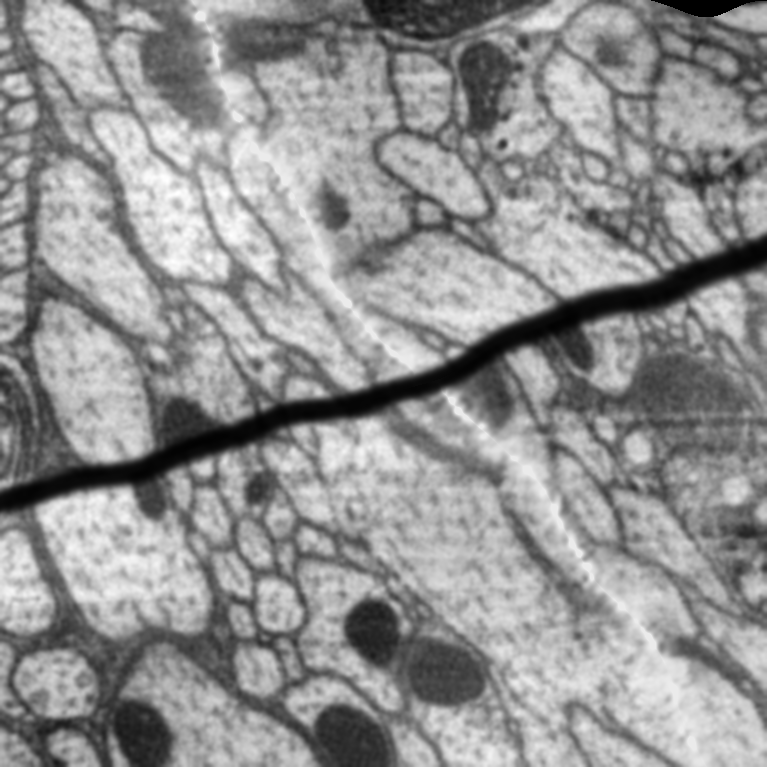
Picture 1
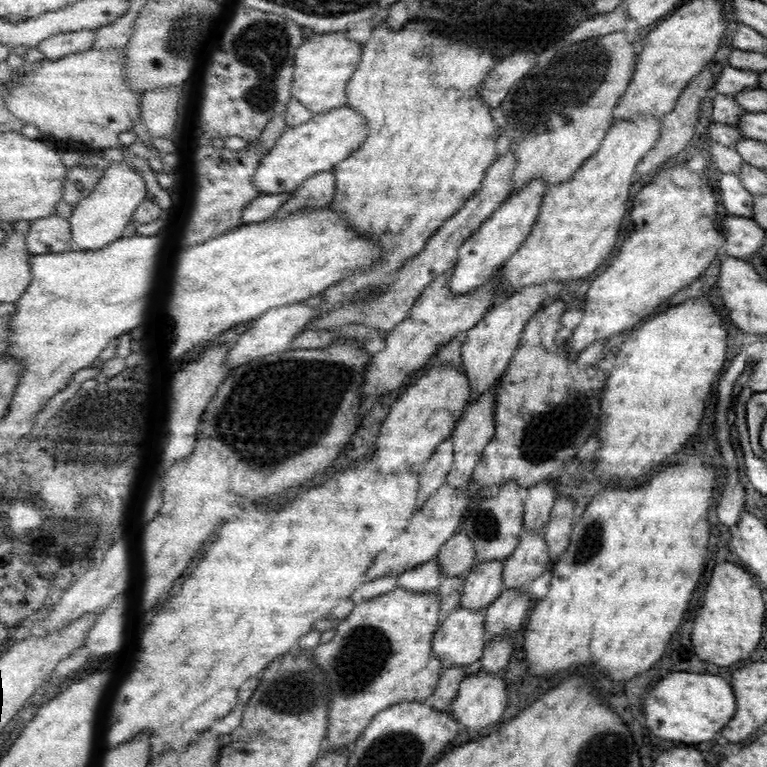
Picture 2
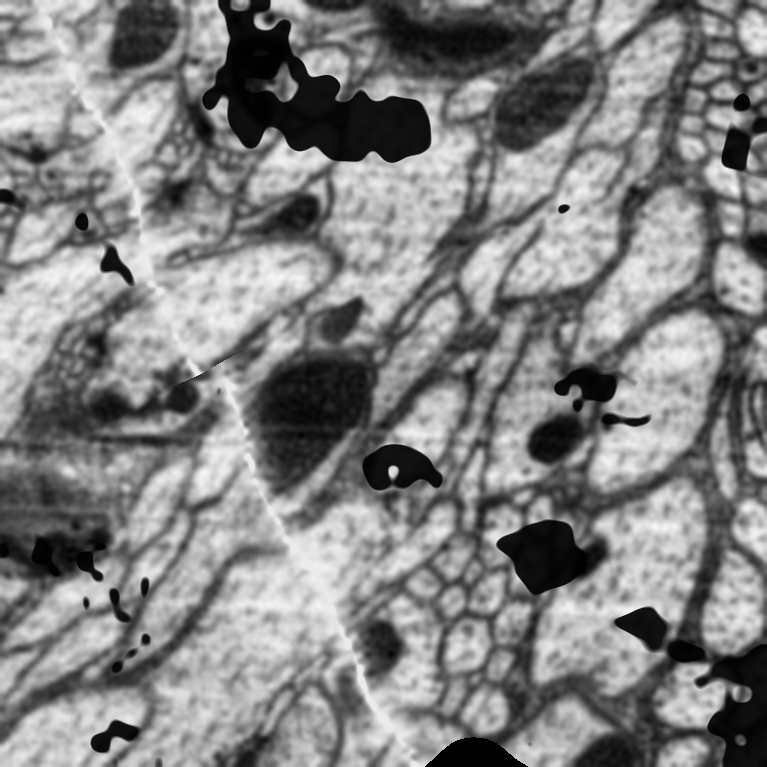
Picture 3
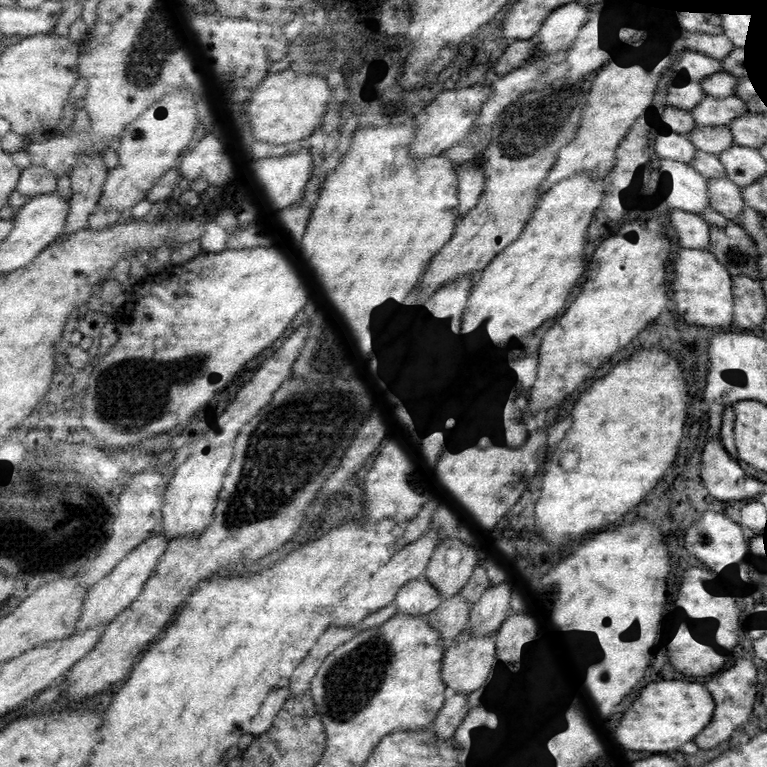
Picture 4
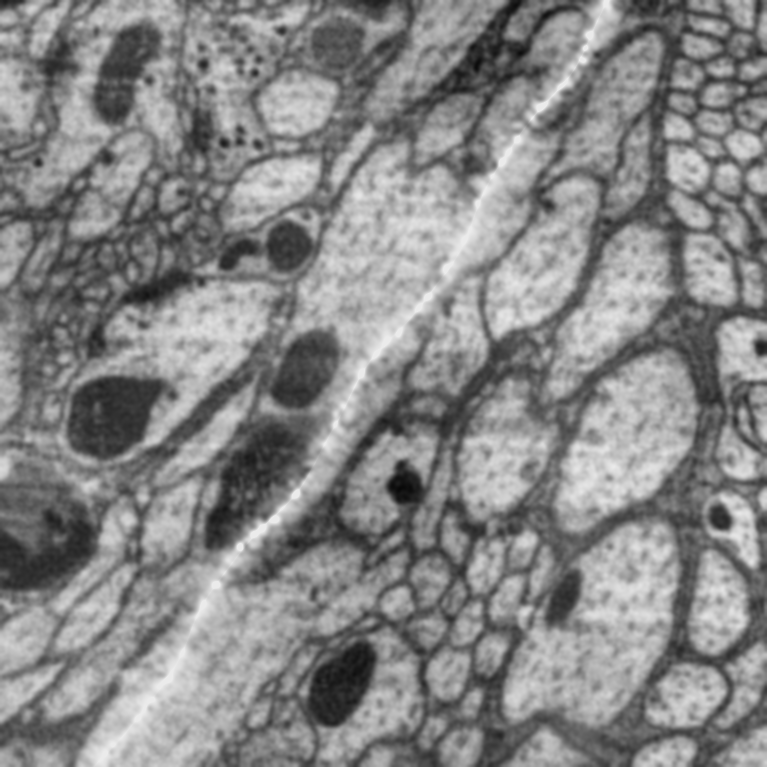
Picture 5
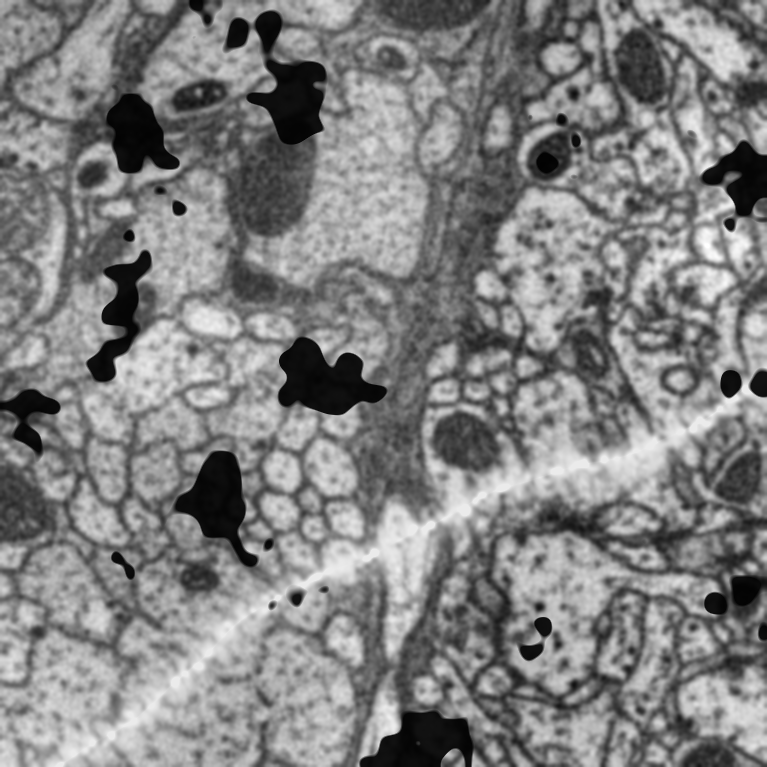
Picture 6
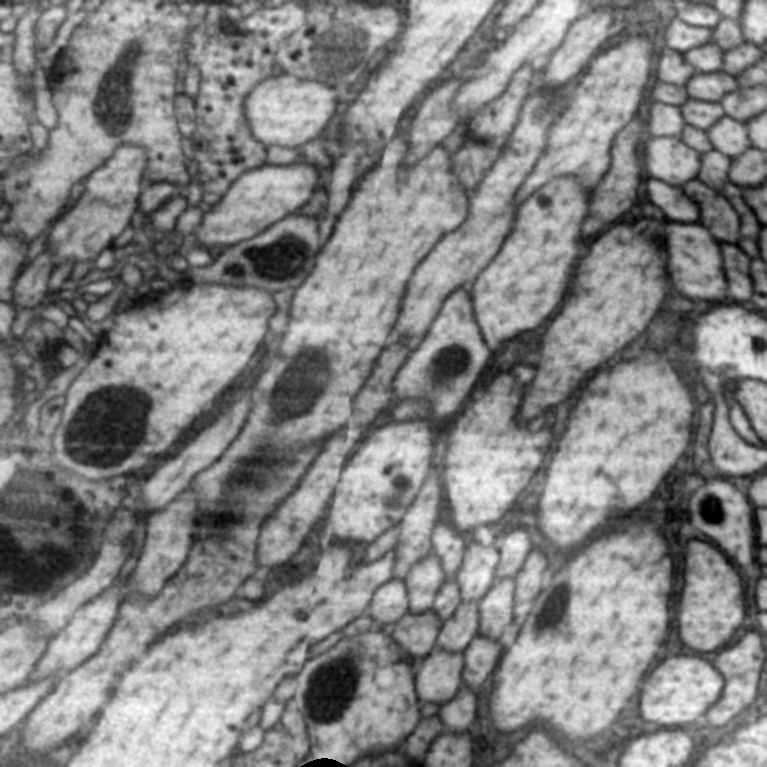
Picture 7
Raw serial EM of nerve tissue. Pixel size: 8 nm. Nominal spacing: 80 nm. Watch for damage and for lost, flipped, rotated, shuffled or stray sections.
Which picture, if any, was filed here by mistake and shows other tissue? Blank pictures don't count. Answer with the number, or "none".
6

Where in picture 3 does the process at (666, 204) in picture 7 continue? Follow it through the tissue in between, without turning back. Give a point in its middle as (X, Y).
(732, 217)

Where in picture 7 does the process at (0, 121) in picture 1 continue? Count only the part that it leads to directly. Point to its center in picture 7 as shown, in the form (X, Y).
(702, 87)

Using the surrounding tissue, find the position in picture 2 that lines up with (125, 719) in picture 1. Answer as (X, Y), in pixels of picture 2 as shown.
(625, 740)

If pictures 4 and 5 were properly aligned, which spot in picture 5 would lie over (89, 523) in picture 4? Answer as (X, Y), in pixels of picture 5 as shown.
(73, 538)

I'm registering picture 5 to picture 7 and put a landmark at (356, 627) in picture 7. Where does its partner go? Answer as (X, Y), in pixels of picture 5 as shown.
(359, 631)

